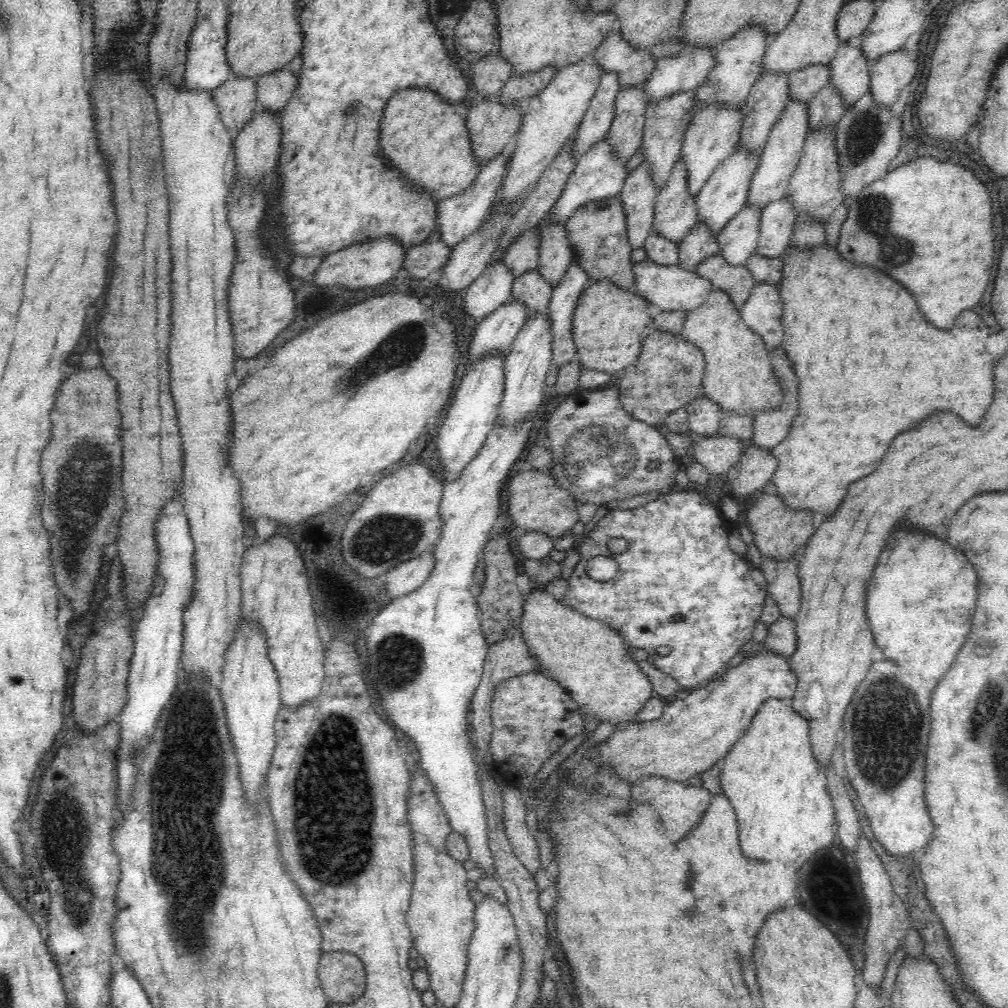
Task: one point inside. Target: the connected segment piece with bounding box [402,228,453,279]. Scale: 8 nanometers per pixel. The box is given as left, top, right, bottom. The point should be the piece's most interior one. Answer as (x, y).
(430, 255)

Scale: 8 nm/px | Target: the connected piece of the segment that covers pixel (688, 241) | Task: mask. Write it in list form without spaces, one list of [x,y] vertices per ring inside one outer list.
[[[697,221],[690,232],[677,244],[678,265],[690,271],[696,271],[698,263],[713,254],[720,253],[718,239],[710,233],[710,227]]]

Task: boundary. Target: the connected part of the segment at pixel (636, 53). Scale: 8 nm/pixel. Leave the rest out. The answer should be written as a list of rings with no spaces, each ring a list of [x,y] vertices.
[[[621,30],[612,31],[592,54],[595,62],[608,72],[616,72],[620,89],[651,78],[656,58],[649,50],[636,50],[623,38]]]

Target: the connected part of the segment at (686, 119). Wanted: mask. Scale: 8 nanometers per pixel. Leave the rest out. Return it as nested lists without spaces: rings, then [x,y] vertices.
[[[695,89],[680,91],[669,97],[662,98],[662,102],[658,102],[656,106],[651,107],[644,125],[642,142],[640,142],[640,149],[643,149],[644,154],[642,161],[646,161],[652,167],[653,180],[659,189],[666,184],[666,180],[670,177],[672,167],[680,156],[680,148],[682,148],[682,140],[684,140],[686,129],[690,126],[697,112]]]

